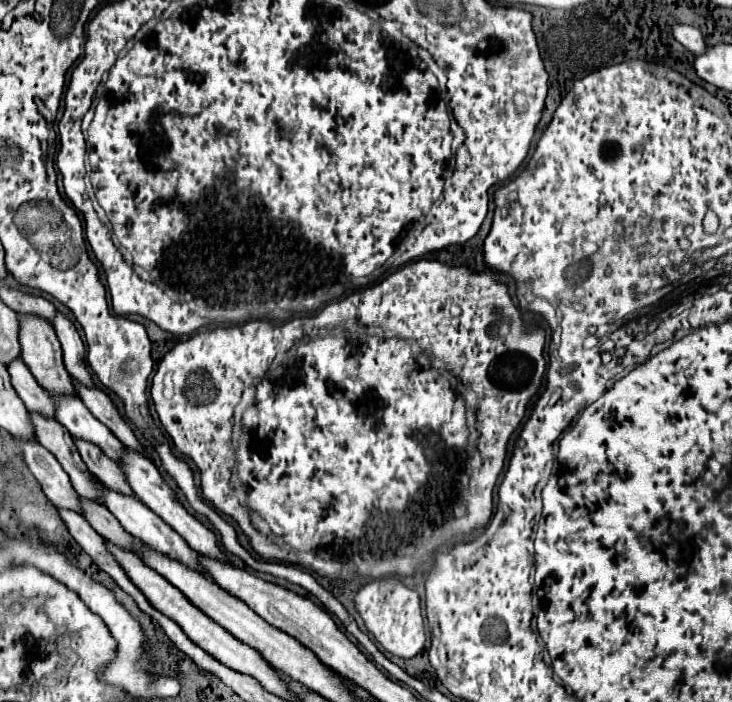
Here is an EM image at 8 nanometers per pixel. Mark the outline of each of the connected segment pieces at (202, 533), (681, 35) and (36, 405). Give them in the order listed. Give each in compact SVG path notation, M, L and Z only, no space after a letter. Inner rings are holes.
M125 449L123 459L121 459L121 469L123 469L123 473L127 475L127 481L129 481L131 489L135 491L135 495L137 495L153 513L161 515L161 519L165 519L165 523L169 523L169 525L189 543L191 549L195 549L195 551L201 553L201 555L217 555L217 559L225 559L225 563L227 563L225 553L223 553L221 547L217 545L215 533L213 533L211 529L207 529L201 521L197 521L197 519L179 503L179 499L175 497L175 491L163 481L161 473L157 471L157 467L155 467L149 459L145 459L145 457L143 457L141 453L137 453L137 451Z
M679 23L679 25L673 25L673 35L675 35L675 39L677 39L683 47L687 47L695 57L703 55L705 49L707 49L701 31L695 29L695 27L691 27L691 25L681 25L681 23Z
M21 359L9 365L9 375L25 407L29 411L41 411L41 415L49 415L49 419L53 419L53 403L49 403L49 395L45 395L43 387L35 381L29 367Z

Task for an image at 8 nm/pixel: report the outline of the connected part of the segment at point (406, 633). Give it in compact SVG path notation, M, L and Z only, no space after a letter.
M383 577L383 579L373 579L365 583L355 593L353 603L367 631L381 643L385 651L389 651L395 657L403 657L403 659L411 659L423 651L425 629L423 629L419 595L413 589L405 587L397 577Z

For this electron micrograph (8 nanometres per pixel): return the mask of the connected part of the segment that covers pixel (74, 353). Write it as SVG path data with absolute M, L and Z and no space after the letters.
M57 313L53 319L53 327L55 327L59 343L63 347L63 359L65 359L65 367L67 367L69 375L73 379L77 379L77 383L85 383L85 387L95 387L87 361L85 361L85 345L81 341L75 325L67 317Z

